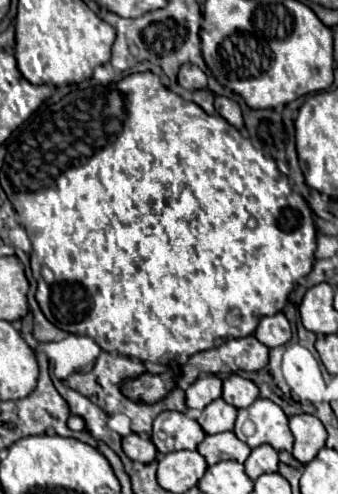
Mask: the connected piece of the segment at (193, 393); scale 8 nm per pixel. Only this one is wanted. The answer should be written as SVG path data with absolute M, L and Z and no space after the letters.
M216 375L198 377L184 391L188 409L204 409L208 403L218 399L220 395L222 395L222 381Z

